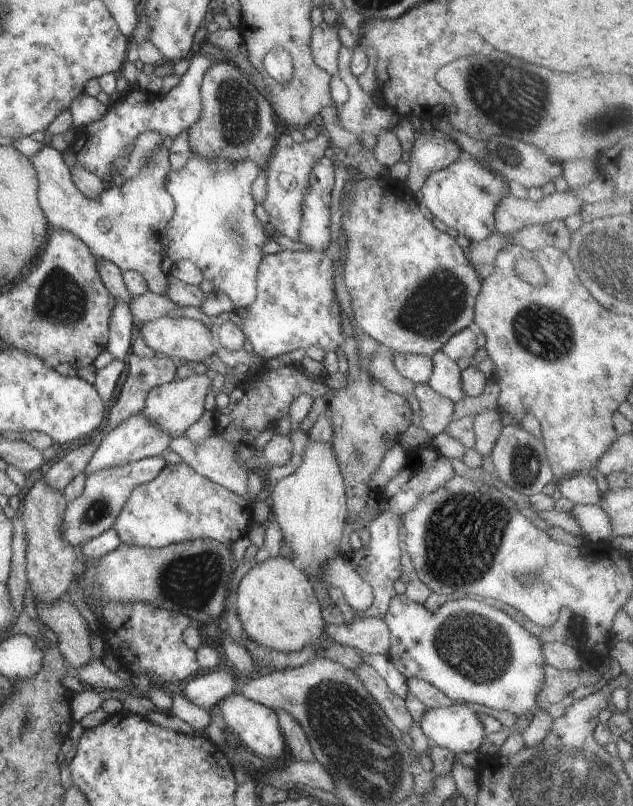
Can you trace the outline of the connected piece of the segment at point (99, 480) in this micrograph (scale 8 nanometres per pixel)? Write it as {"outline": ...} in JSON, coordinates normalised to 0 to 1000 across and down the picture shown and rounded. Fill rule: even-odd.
{"outline":[[[231,567],[215,573],[204,573],[191,579],[158,582],[144,589],[137,589],[133,608],[126,615],[106,622],[106,629],[100,638],[100,666],[117,679],[130,677],[136,671],[158,665],[177,651],[199,625],[209,607],[224,599],[232,599],[259,581],[262,572],[253,567]]]}

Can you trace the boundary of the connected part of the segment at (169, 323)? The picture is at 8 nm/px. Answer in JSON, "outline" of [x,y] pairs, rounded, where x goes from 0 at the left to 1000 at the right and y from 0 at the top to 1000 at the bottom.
{"outline":[[[253,393],[220,408],[239,433],[269,444],[281,442],[299,453],[341,440],[338,414],[327,402],[306,395]]]}

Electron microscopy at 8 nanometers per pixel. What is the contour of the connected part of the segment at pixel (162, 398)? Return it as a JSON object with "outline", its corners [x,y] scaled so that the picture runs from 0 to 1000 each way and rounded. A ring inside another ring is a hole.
{"outline":[[[306,462],[299,469],[289,471],[278,469],[254,480],[242,481],[234,488],[223,516],[229,516],[253,535],[264,536],[272,545],[288,542],[322,514],[322,495],[332,485],[333,473],[325,464],[314,465]]]}

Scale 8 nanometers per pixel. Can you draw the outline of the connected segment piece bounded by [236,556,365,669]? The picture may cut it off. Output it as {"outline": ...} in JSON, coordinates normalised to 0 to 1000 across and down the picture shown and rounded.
{"outline":[[[431,691],[400,701],[382,717],[376,732],[373,732],[373,757],[382,770],[389,789],[411,798],[415,803],[442,809],[464,809],[480,804],[487,798],[502,798],[510,806],[502,815],[518,815],[551,830],[561,830],[573,825],[573,809],[569,805],[515,798],[510,794],[515,772],[509,768],[506,747],[499,741],[491,720],[453,691]]]}

